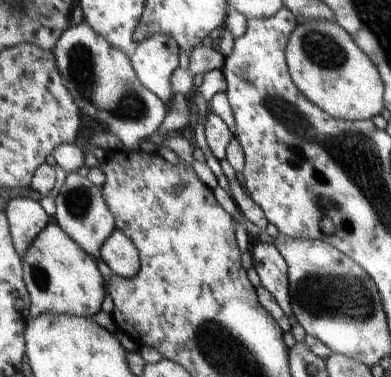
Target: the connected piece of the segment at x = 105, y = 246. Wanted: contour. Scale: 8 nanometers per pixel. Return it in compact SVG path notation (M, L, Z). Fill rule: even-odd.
M114 229L102 243L99 258L110 267L114 275L132 278L140 268L138 249L120 229Z

